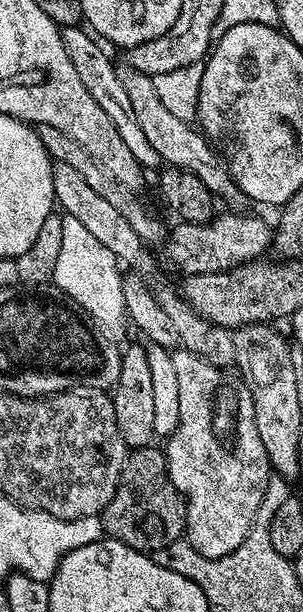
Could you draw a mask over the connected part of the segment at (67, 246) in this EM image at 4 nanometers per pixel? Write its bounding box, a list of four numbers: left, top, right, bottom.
[52,215,127,328]

